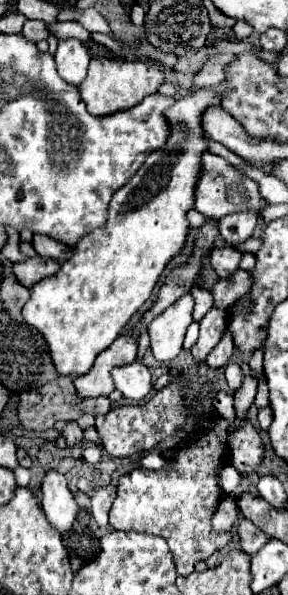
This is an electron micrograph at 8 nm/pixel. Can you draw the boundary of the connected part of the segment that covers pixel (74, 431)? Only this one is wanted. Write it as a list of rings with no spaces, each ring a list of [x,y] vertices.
[[[68,421],[66,427],[64,427],[64,431],[62,431],[62,435],[66,437],[66,445],[74,447],[76,441],[82,439],[82,427],[76,421]]]

